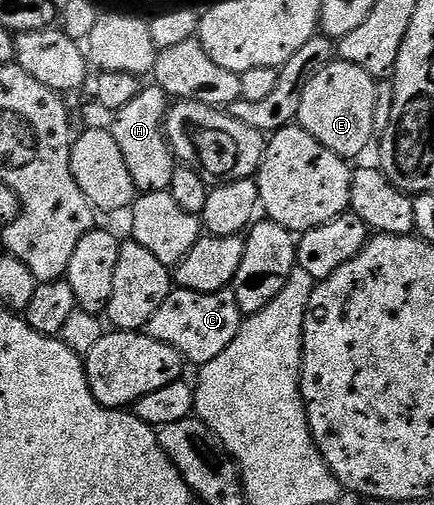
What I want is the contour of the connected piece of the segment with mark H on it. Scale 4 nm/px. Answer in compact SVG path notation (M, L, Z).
M156 85L142 86L139 97L135 101L127 101L123 109L112 116L111 130L119 150L123 152L123 161L127 161L127 169L131 173L131 181L137 186L138 192L168 191L173 171L179 164L165 138L165 116L171 106L169 96Z

